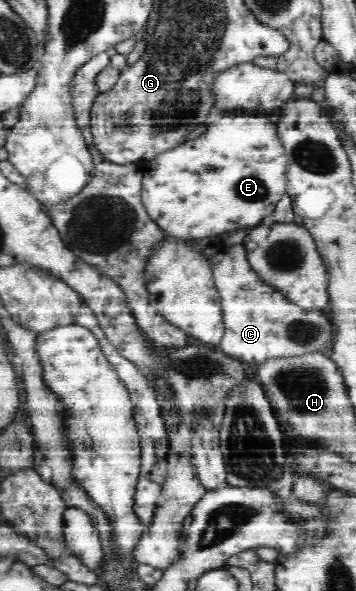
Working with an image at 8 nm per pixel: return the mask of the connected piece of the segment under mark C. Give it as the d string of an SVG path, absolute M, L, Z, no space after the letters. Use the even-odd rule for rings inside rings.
M243 244L226 246L211 258L215 284L221 295L225 334L219 343L227 356L259 367L270 360L329 354L336 337L328 309L298 305L277 286L264 281L247 258Z

